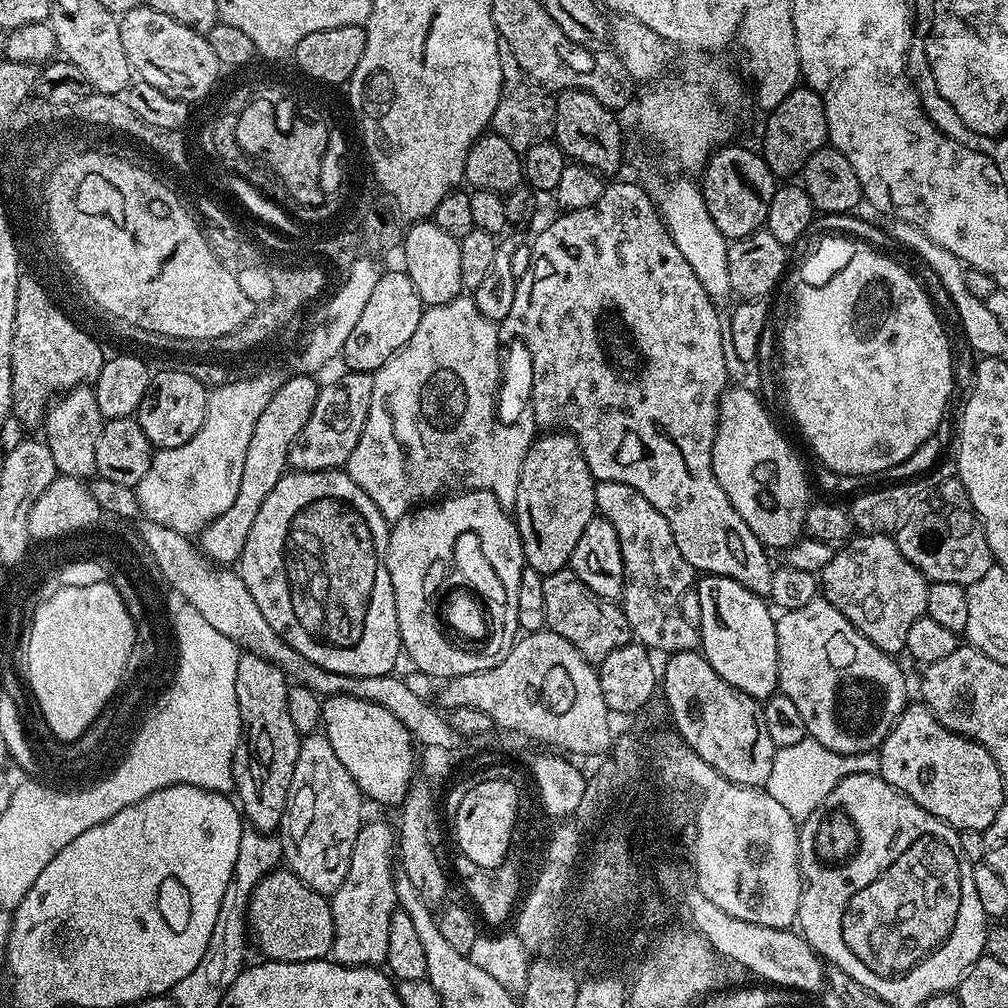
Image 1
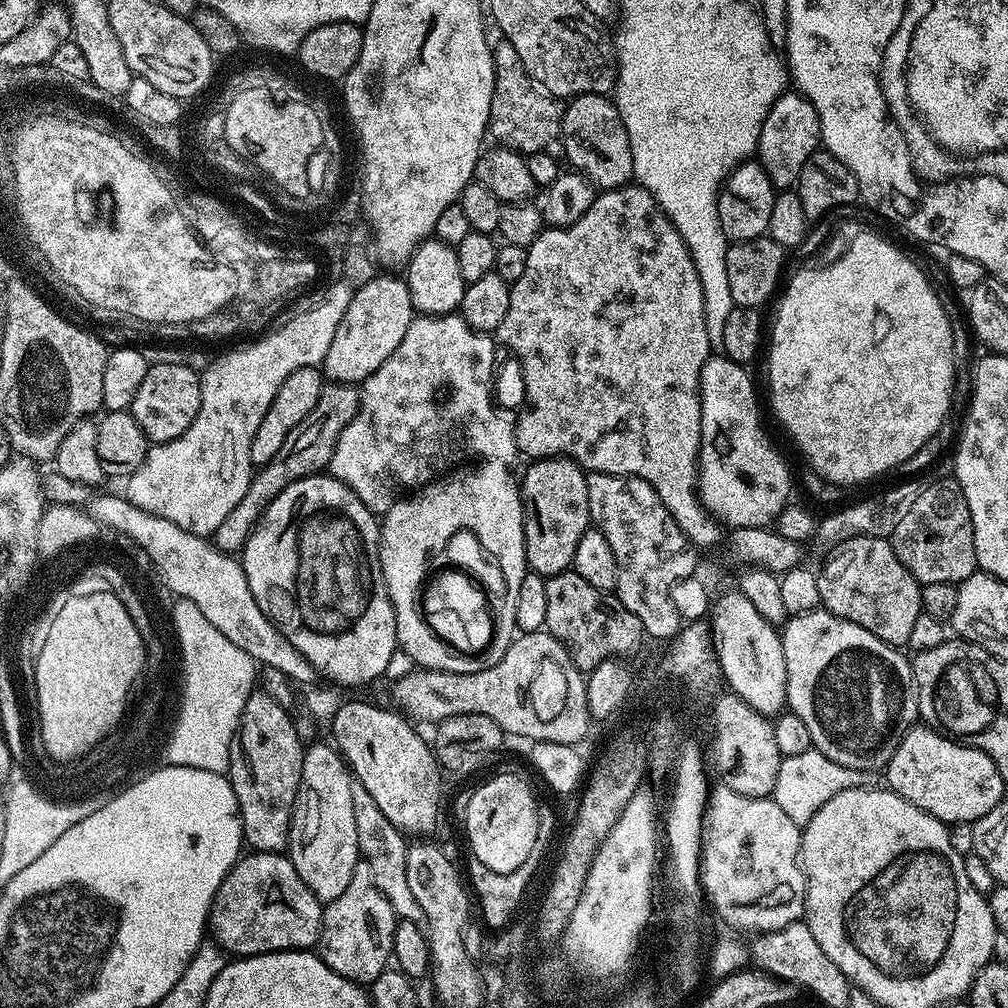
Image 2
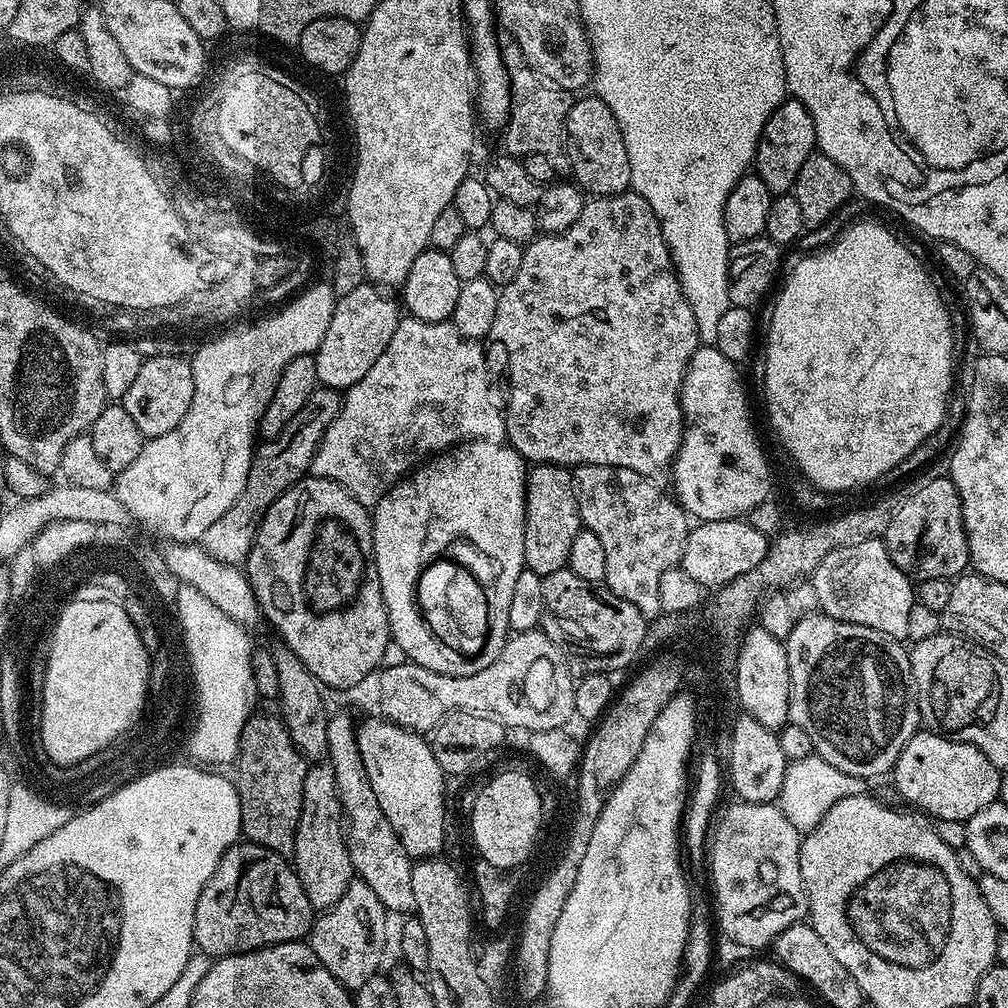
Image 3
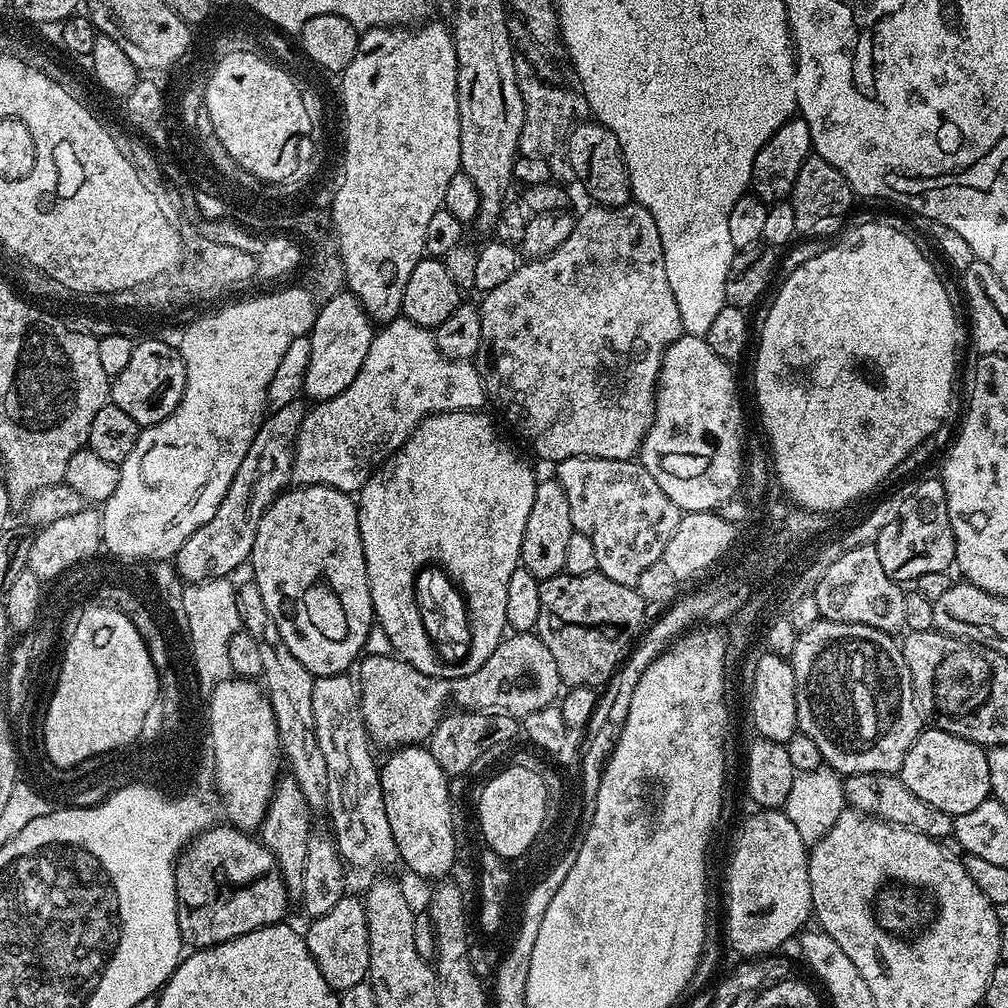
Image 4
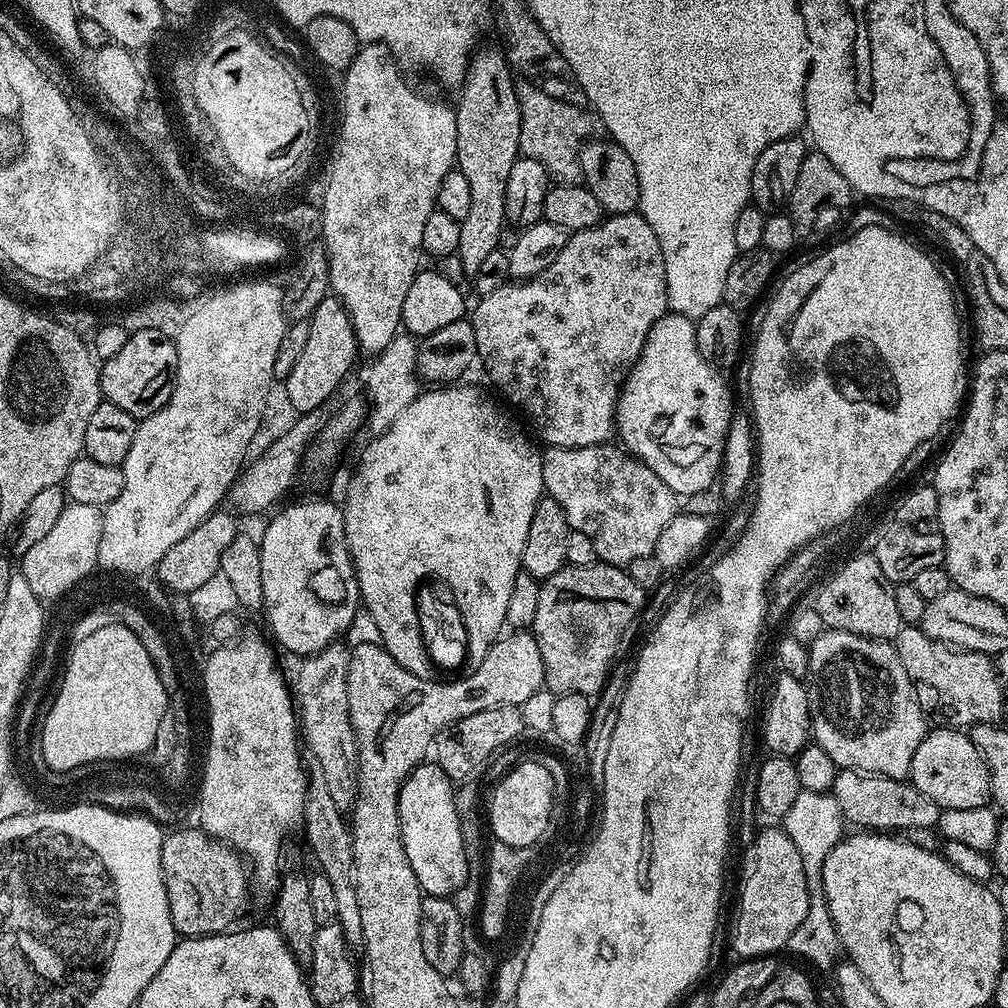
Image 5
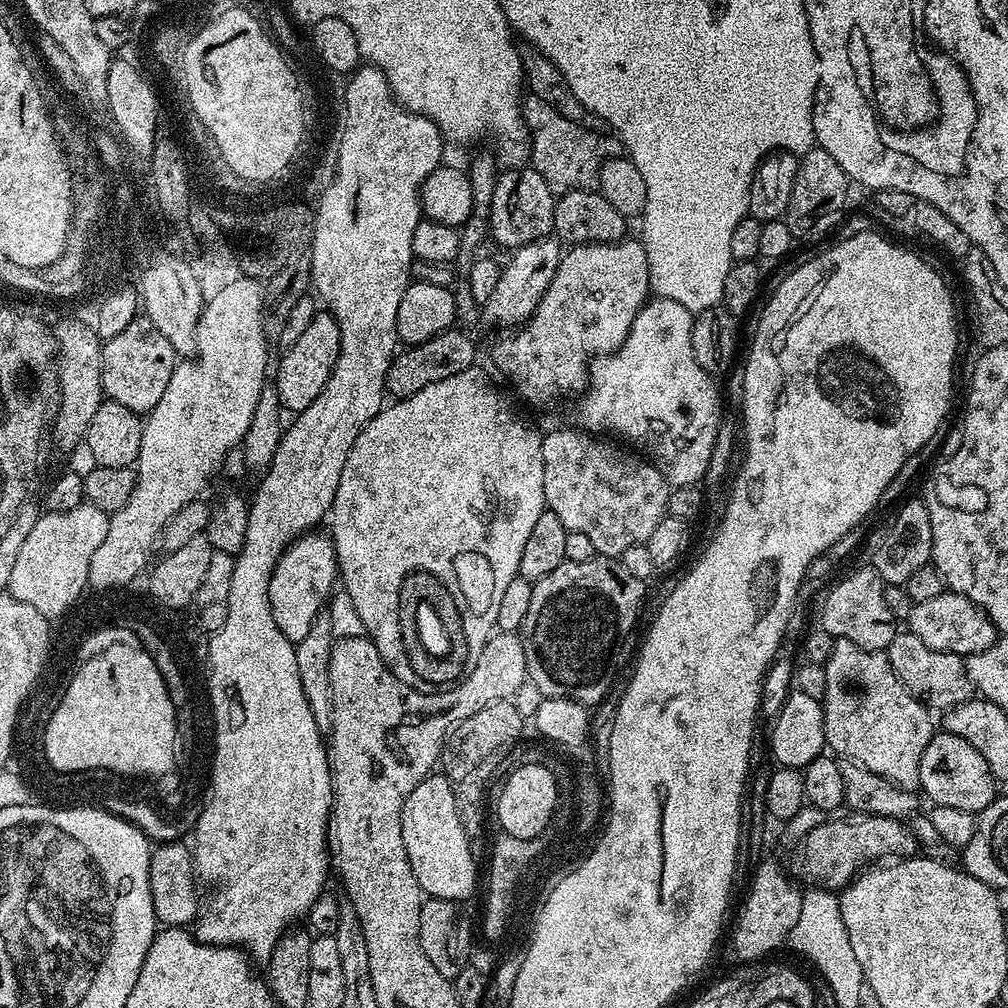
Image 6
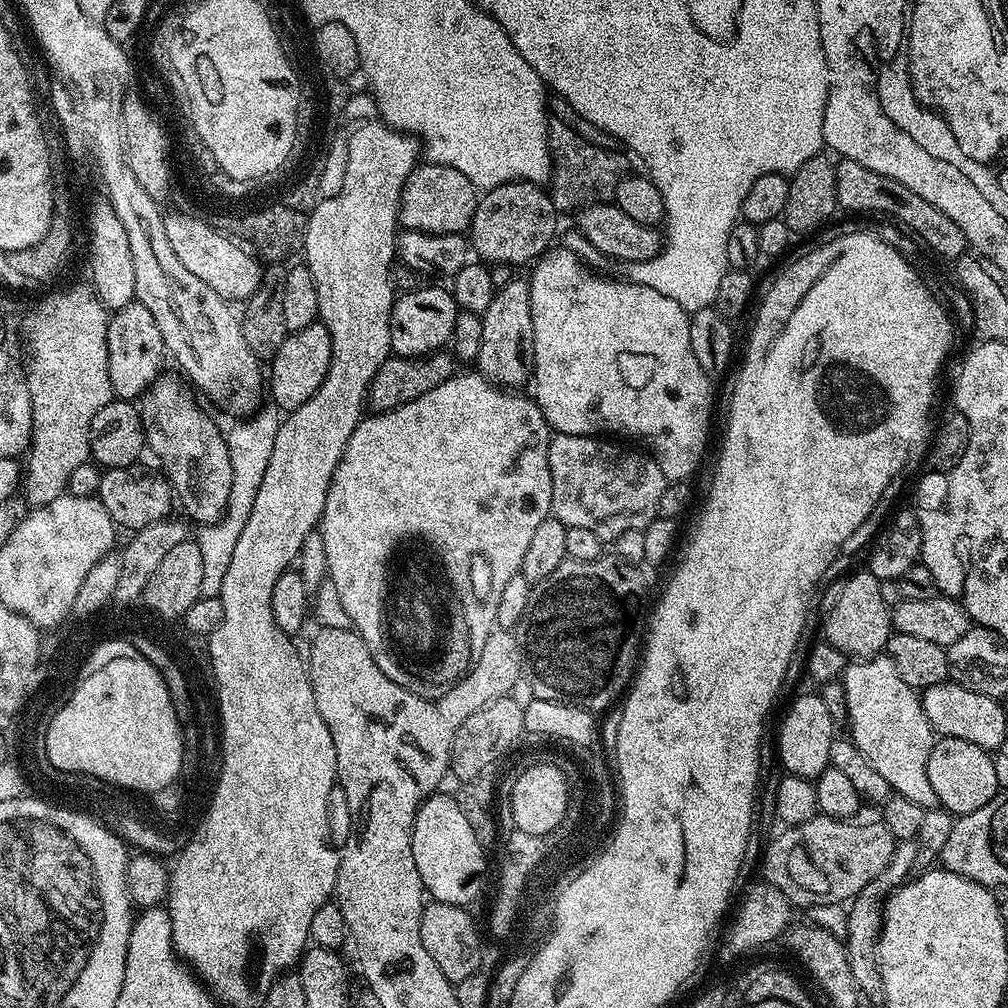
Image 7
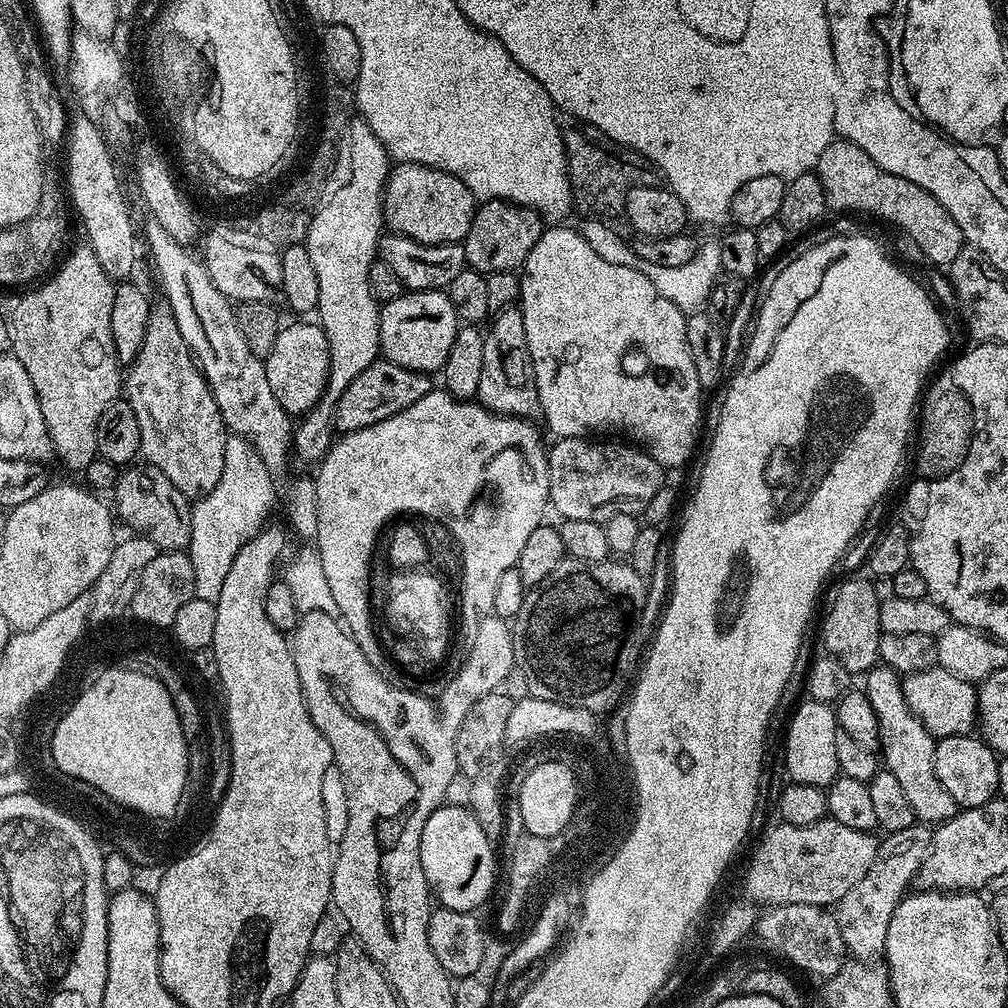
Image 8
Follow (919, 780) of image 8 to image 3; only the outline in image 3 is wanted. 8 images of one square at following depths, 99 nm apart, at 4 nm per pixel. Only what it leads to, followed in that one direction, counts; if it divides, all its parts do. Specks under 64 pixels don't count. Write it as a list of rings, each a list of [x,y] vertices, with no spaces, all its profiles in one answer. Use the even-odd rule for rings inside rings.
[[[823,614],[801,616],[786,638],[790,670],[788,719],[810,734],[815,755],[846,774],[873,778],[885,776],[896,767],[898,758],[921,727],[920,707],[912,689],[912,667],[903,643],[889,640],[878,630],[835,620]]]

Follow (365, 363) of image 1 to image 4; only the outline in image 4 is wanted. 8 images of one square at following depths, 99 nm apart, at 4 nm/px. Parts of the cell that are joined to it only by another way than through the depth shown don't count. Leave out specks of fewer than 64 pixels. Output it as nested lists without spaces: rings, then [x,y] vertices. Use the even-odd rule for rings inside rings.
[[[341,290],[323,301],[316,309],[310,333],[310,366],[306,366],[303,395],[309,401],[319,402],[342,394],[342,390],[358,378],[358,370],[362,370],[362,362],[366,362],[373,335],[374,322],[355,294]]]

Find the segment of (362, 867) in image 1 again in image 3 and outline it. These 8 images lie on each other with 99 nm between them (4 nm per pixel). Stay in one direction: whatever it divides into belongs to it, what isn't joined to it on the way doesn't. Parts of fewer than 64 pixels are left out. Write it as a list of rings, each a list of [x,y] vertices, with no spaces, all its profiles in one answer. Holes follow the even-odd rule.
[[[353,878],[346,894],[315,917],[310,933],[312,953],[338,978],[341,986],[349,990],[361,988],[381,971],[384,947],[388,944],[388,919],[389,913],[384,904],[378,902],[378,894],[374,894],[364,880]]]

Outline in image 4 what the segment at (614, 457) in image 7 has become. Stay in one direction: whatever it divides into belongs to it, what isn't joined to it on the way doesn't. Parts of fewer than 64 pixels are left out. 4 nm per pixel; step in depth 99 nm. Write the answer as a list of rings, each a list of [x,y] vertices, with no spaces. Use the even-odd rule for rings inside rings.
[[[575,456],[574,458],[566,458],[559,461],[555,465],[556,472],[554,478],[562,486],[562,490],[566,490],[566,498],[570,501],[570,518],[572,519],[572,527],[577,532],[586,534],[594,542],[594,550],[598,554],[598,570],[606,578],[610,578],[614,582],[622,582],[623,584],[631,584],[636,586],[642,576],[642,572],[646,570],[652,563],[656,563],[662,559],[664,547],[674,534],[674,530],[678,530],[678,522],[681,518],[681,510],[678,506],[674,506],[674,502],[670,502],[670,498],[666,498],[666,494],[662,491],[662,486],[658,486],[658,482],[654,482],[654,478],[647,472],[643,464],[635,459],[631,460],[615,460],[614,458],[594,458],[593,456]]]

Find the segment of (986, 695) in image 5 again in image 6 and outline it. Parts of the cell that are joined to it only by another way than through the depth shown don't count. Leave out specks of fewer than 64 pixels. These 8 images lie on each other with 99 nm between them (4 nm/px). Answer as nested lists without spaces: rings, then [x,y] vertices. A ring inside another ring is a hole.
[[[907,630],[897,631],[886,655],[897,678],[929,709],[947,710],[973,699],[974,689],[964,669],[964,660],[949,652],[930,650],[930,646],[926,646],[926,642],[922,642],[922,638],[914,633]]]

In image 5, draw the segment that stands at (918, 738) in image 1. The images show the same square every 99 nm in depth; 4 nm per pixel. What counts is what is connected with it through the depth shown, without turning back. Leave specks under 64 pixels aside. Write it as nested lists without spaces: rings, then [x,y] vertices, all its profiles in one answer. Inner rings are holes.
[[[943,726],[933,727],[925,735],[918,750],[914,750],[910,783],[919,792],[926,794],[926,798],[930,798],[941,810],[985,807],[989,803],[992,790],[988,767],[974,746],[971,735]]]

